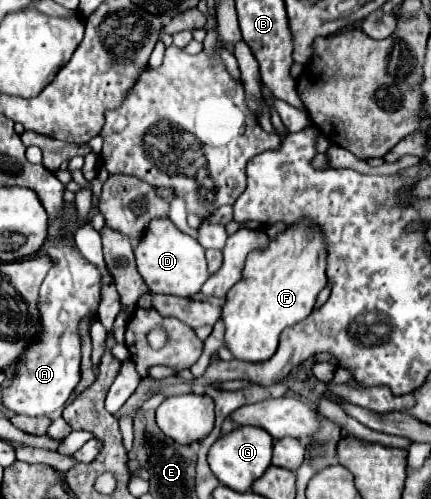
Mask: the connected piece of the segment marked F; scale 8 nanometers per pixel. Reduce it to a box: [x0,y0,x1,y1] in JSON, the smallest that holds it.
[223,220,327,360]

